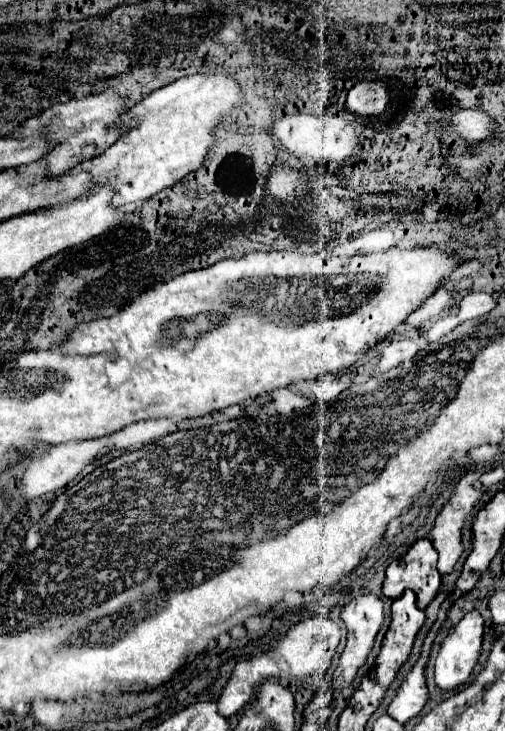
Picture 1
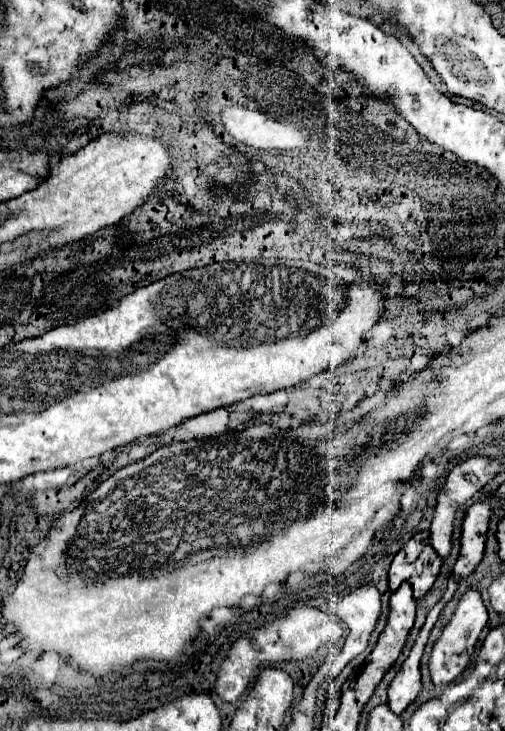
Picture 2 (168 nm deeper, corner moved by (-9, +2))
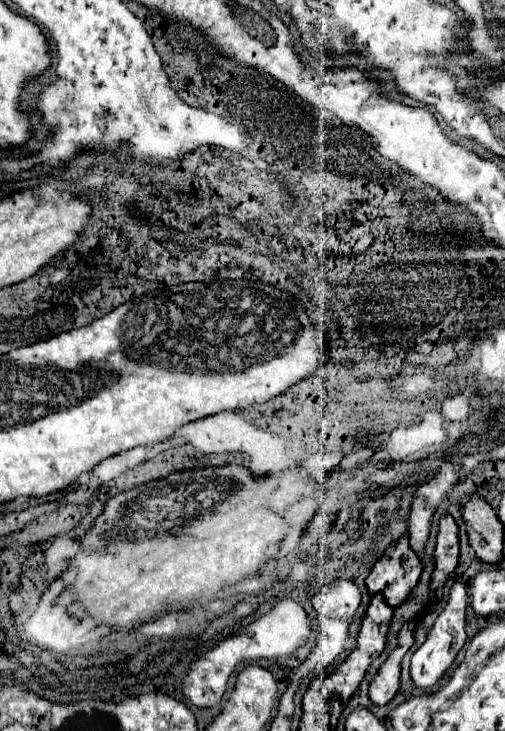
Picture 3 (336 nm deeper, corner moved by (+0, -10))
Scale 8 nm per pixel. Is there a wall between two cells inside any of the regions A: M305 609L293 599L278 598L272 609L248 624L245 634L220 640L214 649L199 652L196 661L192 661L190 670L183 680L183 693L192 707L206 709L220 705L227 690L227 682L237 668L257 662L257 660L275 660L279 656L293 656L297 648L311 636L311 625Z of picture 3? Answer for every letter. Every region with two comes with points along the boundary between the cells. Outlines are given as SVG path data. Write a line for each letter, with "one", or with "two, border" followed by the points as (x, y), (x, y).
A: one

